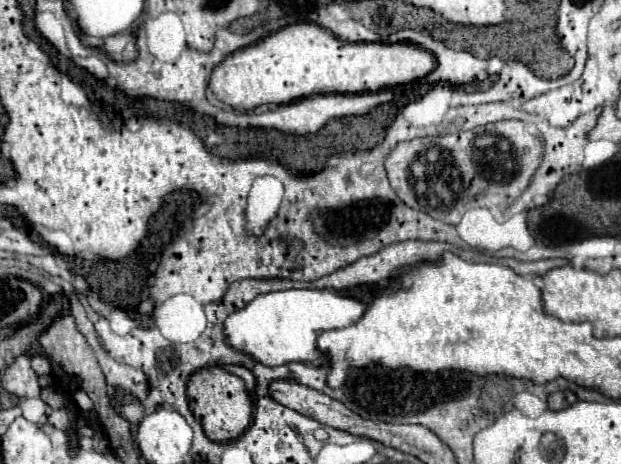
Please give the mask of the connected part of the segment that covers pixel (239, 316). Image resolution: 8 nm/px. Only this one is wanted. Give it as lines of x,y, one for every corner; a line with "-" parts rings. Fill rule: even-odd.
290,289
258,295
244,309
228,315
224,333
234,349
252,355
256,361
276,367
292,361
318,363
324,353
316,347
316,339
322,331
336,327
348,327
356,323
366,311
366,305
354,297
340,295
332,289

